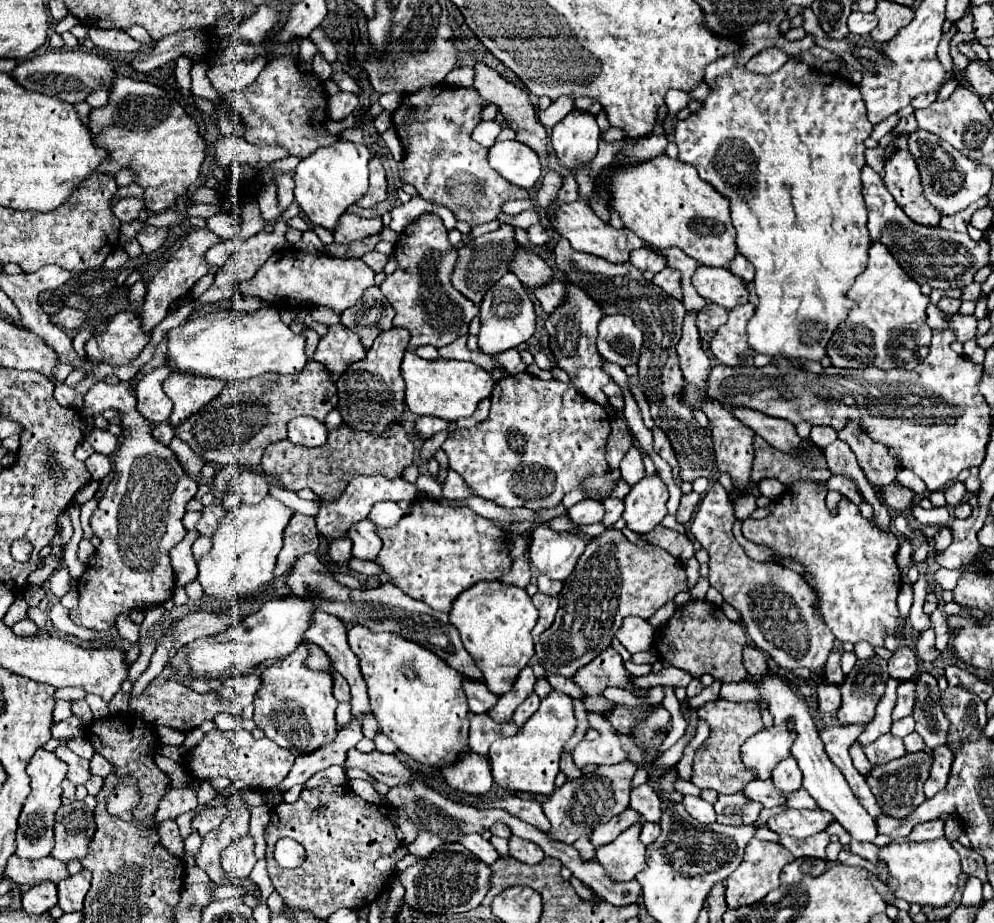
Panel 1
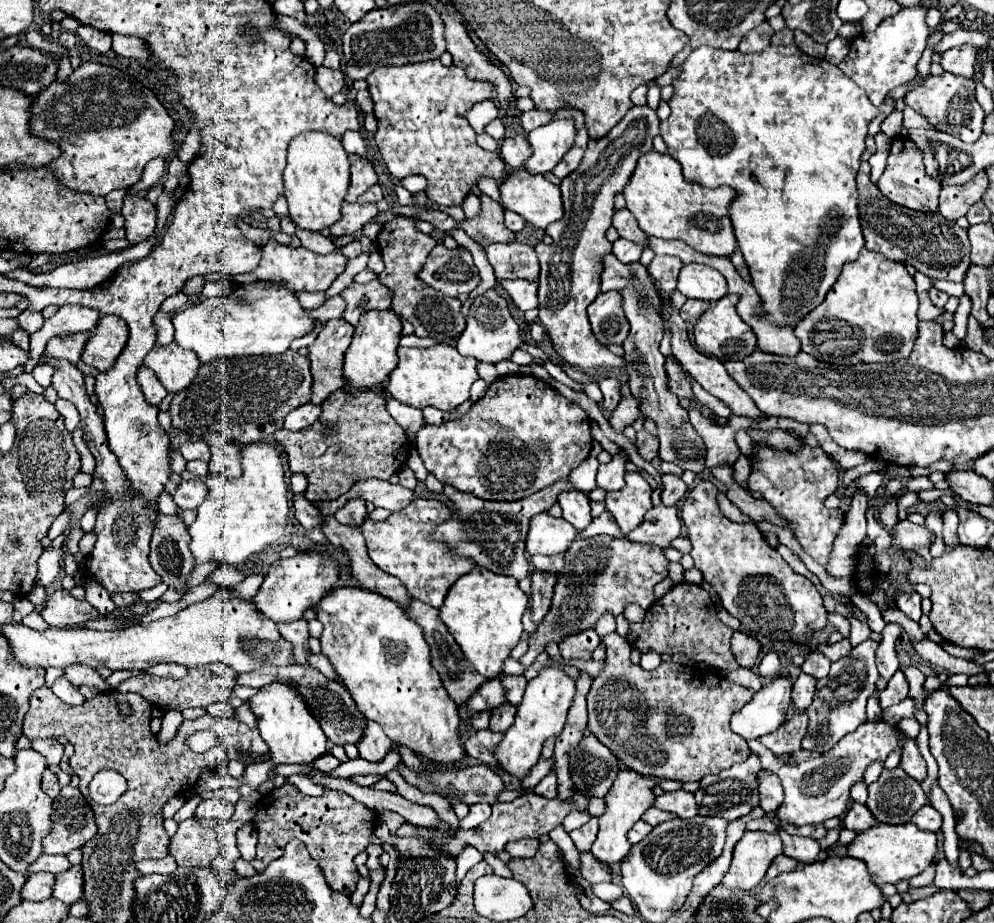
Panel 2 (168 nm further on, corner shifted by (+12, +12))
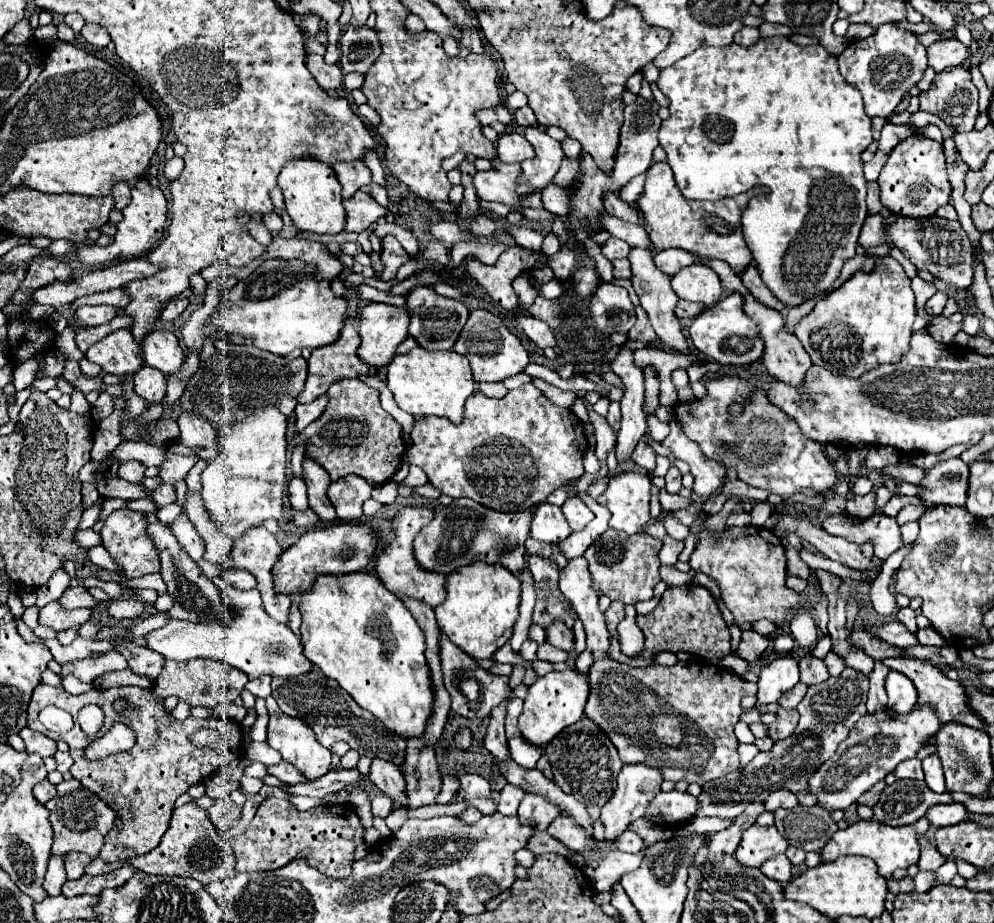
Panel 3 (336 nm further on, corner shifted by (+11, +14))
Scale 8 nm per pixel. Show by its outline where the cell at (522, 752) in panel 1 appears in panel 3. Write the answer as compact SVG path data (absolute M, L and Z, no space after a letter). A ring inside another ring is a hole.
M573 669L551 671L547 675L539 677L529 687L529 693L525 697L525 707L519 717L519 729L521 729L521 735L525 737L525 741L529 741L529 745L537 745L543 749L565 727L569 727L581 719L583 707L587 703L587 695L589 695L587 677L575 673Z

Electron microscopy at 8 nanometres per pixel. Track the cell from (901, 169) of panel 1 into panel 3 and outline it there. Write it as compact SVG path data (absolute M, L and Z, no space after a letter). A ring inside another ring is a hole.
M919 133L907 137L891 151L885 167L881 169L877 183L881 187L881 203L889 211L905 215L905 217L933 215L941 205L947 205L951 195L951 185L945 171L943 145Z

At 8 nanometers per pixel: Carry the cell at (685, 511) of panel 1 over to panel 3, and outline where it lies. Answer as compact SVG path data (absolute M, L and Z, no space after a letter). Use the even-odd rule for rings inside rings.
M671 465L671 469L667 471L667 475L665 475L665 481L667 481L667 491L669 493L677 493L683 485L681 485L681 473L679 473L679 469L675 467L675 465Z

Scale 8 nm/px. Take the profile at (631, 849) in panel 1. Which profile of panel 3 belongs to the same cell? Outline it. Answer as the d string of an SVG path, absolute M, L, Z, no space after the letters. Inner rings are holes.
M643 763L623 765L623 769L617 777L617 789L613 791L611 801L601 807L601 823L605 827L605 843L607 845L613 845L617 841L617 837L629 829L631 821L645 817L645 809L649 807L649 801L653 801L653 797L659 793L661 781L663 781L663 777L659 773L659 769L655 769L655 767L649 767Z

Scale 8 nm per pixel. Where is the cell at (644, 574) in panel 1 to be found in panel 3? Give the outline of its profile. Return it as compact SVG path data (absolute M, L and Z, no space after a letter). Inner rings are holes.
M607 529L601 537L597 537L585 551L585 559L589 563L589 573L593 581L593 589L597 595L607 595L611 601L621 603L637 603L653 597L655 585L659 579L659 549L661 541L653 539L651 535L625 535L617 533L615 529Z

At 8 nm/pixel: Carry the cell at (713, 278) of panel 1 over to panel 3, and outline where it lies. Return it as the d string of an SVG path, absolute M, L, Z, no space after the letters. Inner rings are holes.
M693 263L681 269L671 277L671 287L679 299L707 303L707 307L715 305L723 297L719 275L703 263Z

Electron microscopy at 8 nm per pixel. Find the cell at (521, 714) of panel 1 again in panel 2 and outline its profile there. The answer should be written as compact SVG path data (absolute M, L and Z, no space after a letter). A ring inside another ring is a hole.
M508 703L508 707L500 707L500 711L494 711L490 717L490 731L498 731L498 733L506 733L514 721L514 711L516 707Z

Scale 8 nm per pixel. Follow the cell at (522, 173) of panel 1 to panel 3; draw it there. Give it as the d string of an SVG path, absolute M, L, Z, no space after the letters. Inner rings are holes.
M505 133L497 141L497 155L503 163L521 163L533 157L533 147L521 133Z

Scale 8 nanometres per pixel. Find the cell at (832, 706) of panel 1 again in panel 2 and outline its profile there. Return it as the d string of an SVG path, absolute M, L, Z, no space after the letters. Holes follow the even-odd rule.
M800 673L792 687L792 705L798 707L800 711L804 711L804 707L808 707L808 703L812 703L812 697L816 691L814 685L816 685L816 681L810 675Z

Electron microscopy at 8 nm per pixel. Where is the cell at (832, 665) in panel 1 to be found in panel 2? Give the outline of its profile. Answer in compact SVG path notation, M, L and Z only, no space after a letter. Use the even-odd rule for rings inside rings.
M812 649L812 651L808 651L808 657L806 657L806 661L804 661L804 665L800 669L802 669L802 673L806 673L806 675L810 675L814 679L822 679L830 671L830 661L822 653Z

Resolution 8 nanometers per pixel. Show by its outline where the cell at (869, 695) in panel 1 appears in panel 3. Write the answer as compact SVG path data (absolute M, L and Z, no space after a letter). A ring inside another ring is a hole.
M845 667L839 677L829 677L827 681L809 687L805 699L799 703L797 711L801 715L799 725L791 737L785 737L773 745L771 751L761 753L757 759L761 763L753 767L753 771L741 771L739 781L733 787L711 785L703 787L701 795L697 797L699 809L697 817L737 817L745 811L749 803L763 803L765 797L773 789L791 789L803 805L815 805L815 797L807 793L807 779L809 775L825 763L837 749L837 745L849 735L849 729L867 713L865 701L869 691L869 677L853 667Z

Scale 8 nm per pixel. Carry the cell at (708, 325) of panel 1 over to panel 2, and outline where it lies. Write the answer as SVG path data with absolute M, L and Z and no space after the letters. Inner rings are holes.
M688 299L688 301L680 307L680 317L682 317L686 323L694 323L706 309L708 309L708 303L696 301L696 299Z

